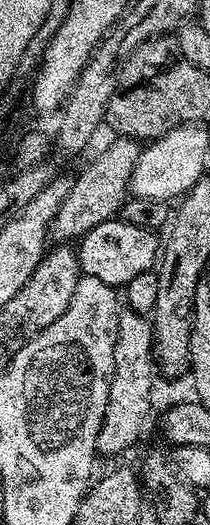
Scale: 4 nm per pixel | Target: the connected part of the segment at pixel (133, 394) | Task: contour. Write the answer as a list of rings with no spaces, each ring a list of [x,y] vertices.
[[[126,309],[118,316],[116,329],[116,349],[114,350],[114,372],[110,378],[108,389],[108,405],[104,409],[104,421],[100,425],[100,433],[96,437],[97,454],[118,455],[126,451],[142,435],[146,427],[146,418],[150,415],[150,398],[154,395],[154,371],[156,375],[156,360],[154,357],[154,325],[148,321],[145,314]]]

